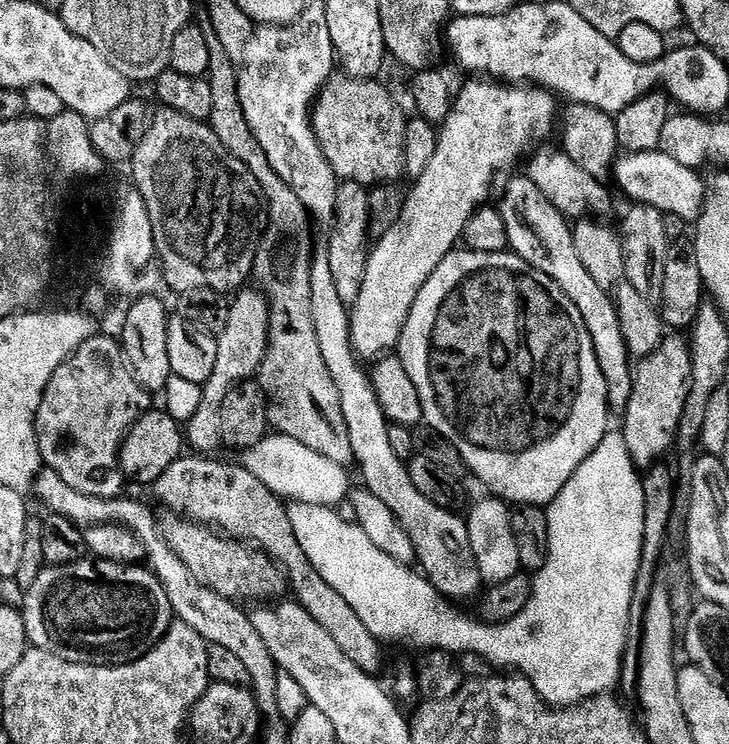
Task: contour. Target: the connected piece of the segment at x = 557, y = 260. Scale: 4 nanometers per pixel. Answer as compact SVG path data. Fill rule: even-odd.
M526 174L513 175L504 188L504 197L498 201L502 214L502 222L506 222L508 248L520 256L527 264L534 266L542 274L546 274L578 306L578 314L582 314L582 322L586 322L586 330L590 330L590 338L594 342L594 354L598 354L598 366L602 366L602 378L606 378L608 391L608 407L613 413L623 413L632 394L632 378L634 364L628 354L626 338L622 334L622 326L618 318L616 301L607 289L598 286L587 271L586 266L578 259L578 250L574 250L572 237L573 225L569 217L564 216L534 186L532 179Z

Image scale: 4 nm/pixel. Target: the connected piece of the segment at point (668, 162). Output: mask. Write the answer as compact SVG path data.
M661 150L624 154L614 164L614 180L616 176L617 186L629 196L629 201L649 204L669 217L677 216L689 222L699 219L700 211L704 209L706 184L702 176L700 180L700 174L697 169L687 168Z

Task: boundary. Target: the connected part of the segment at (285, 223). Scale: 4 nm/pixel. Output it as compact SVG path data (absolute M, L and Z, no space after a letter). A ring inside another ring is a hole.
M203 25L206 46L210 46L210 66L206 79L210 82L210 94L214 98L214 110L210 127L214 134L254 174L260 187L263 203L266 205L266 227L263 229L260 245L256 248L256 261L252 267L255 287L263 292L268 302L268 346L264 359L260 361L258 382L264 388L268 399L268 422L279 435L294 438L310 450L318 450L322 458L348 466L353 463L350 434L346 430L346 418L342 418L342 402L338 398L338 386L326 370L322 350L314 330L314 310L310 310L310 266L314 255L312 228L314 221L308 211L274 174L274 166L266 158L262 146L254 138L242 114L242 102L238 98L238 74L230 54L218 42L214 26Z

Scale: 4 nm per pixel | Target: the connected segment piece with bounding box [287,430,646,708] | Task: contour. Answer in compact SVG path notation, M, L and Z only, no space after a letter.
M609 430L602 438L602 442L598 442L598 446L592 451L590 458L586 458L586 462L582 462L582 466L578 466L578 470L574 470L570 482L566 482L566 486L562 486L560 493L552 499L551 504L547 505L546 511L549 526L548 557L545 565L542 566L539 572L535 573L532 582L532 597L530 602L526 602L526 610L522 610L522 614L518 614L518 618L514 618L510 622L490 624L480 618L471 620L466 613L459 612L456 609L459 607L453 601L447 600L432 585L428 577L417 571L415 567L390 558L390 554L382 554L382 550L378 550L378 546L374 546L374 542L370 542L370 538L366 538L366 530L362 530L360 525L353 522L349 517L348 521L346 517L339 516L336 513L339 511L335 507L314 506L310 502L292 502L287 505L287 510L290 525L294 528L294 535L298 538L298 543L302 546L302 551L308 557L311 566L314 566L314 570L326 580L327 585L331 589L338 590L342 594L343 600L347 601L347 605L358 614L359 620L377 640L381 642L389 640L392 644L405 644L408 648L420 648L419 650L424 652L450 652L457 658L471 652L482 654L482 658L486 658L486 662L490 662L493 669L511 670L513 673L528 677L528 680L534 686L534 690L542 697L544 703L558 708L571 708L585 703L591 700L592 697L607 693L609 690L612 690L612 687L615 689L619 685L624 654L629 647L628 634L630 634L631 602L634 598L635 579L638 578L639 564L642 558L643 527L646 519L646 498L644 497L642 472L630 458L630 450L626 450L623 431Z

